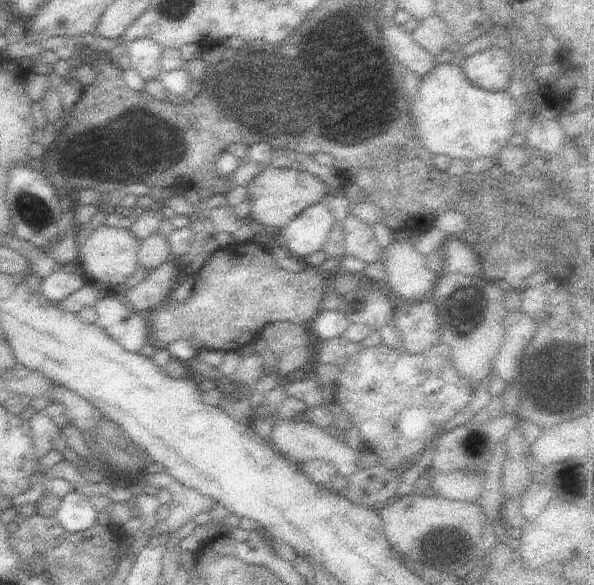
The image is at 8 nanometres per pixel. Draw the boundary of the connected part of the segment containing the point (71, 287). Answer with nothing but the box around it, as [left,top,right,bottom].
[40,271,89,304]

